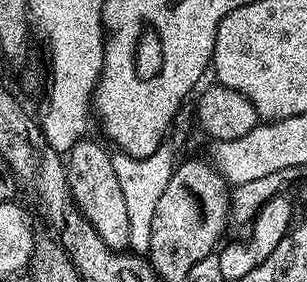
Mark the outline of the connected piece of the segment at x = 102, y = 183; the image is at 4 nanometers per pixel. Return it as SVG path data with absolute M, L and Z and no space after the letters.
M78 139L66 155L66 179L70 183L70 195L80 208L80 214L98 231L112 249L123 250L128 243L130 223L126 216L126 202L118 175L114 172L112 153L104 150L96 141Z

